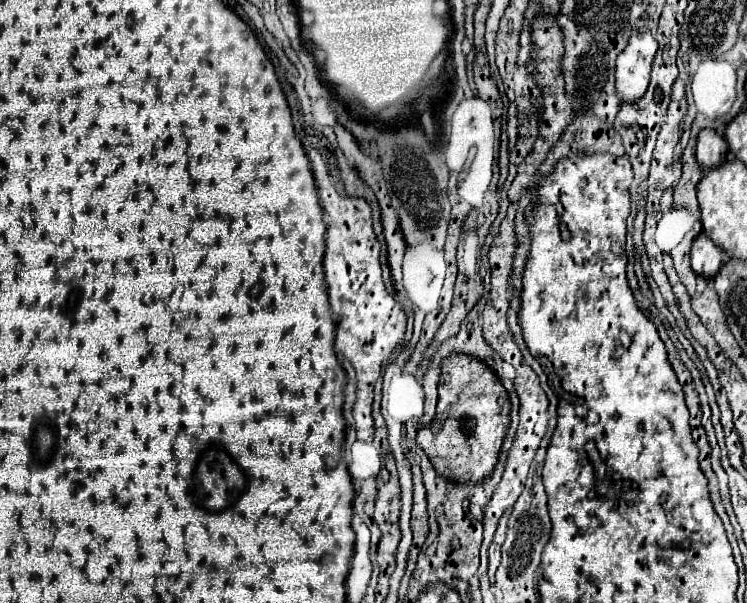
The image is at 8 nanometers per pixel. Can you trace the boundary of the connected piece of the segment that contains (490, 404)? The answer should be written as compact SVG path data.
M451 353L441 363L435 417L429 427L417 429L417 443L427 451L431 463L455 483L477 483L491 475L507 429L509 397L495 371L471 355Z

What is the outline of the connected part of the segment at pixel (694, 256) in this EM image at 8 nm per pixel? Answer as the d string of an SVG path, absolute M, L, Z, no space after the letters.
M699 233L691 247L691 267L701 277L715 277L719 267L723 265L723 249L715 245L709 235Z

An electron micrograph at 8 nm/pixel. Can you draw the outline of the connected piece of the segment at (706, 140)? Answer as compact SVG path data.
M703 129L697 139L697 161L703 167L717 167L727 159L729 147L725 137L721 137L715 129Z

